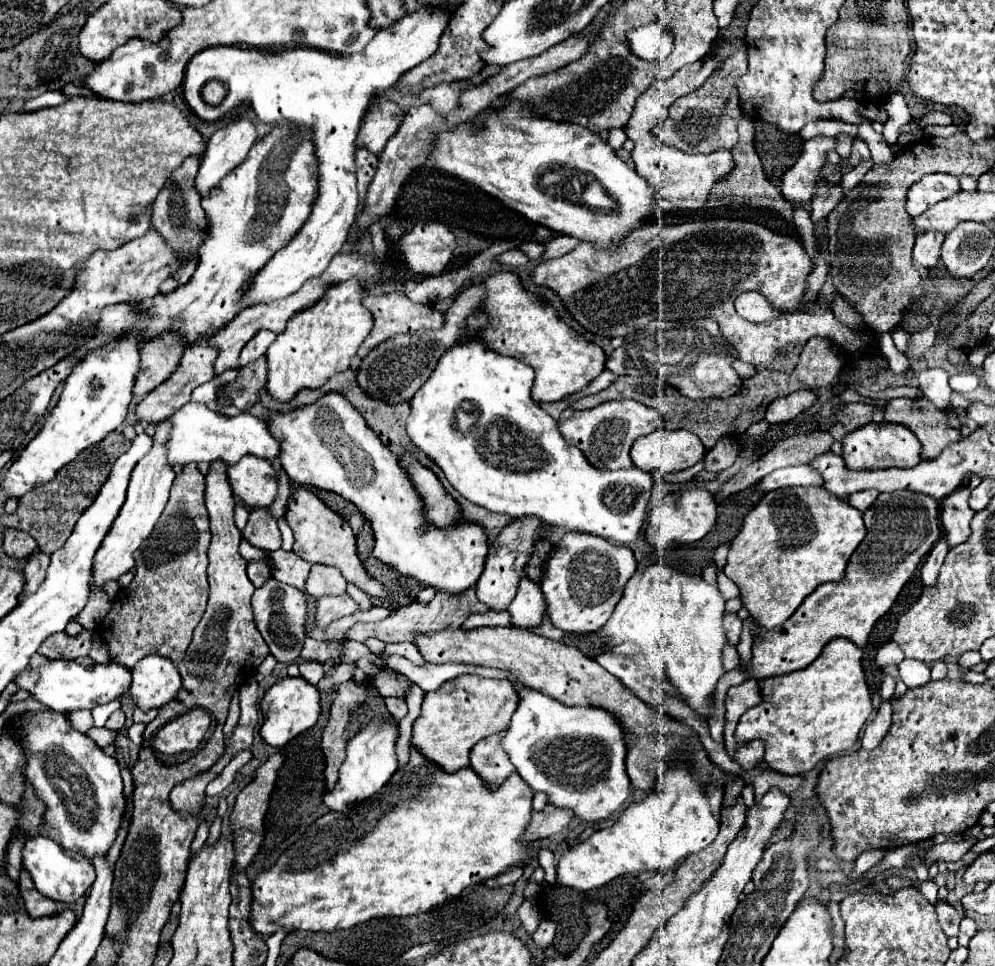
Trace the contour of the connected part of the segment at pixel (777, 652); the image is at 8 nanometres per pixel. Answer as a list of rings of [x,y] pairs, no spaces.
[[[893,491],[893,493],[881,493],[873,507],[863,513],[863,521],[867,527],[867,535],[863,543],[857,547],[855,555],[851,557],[845,577],[835,583],[825,583],[819,585],[791,615],[789,621],[783,623],[781,629],[765,629],[759,627],[759,637],[753,641],[753,659],[751,663],[743,669],[749,671],[755,679],[765,679],[773,675],[785,675],[793,673],[797,669],[805,669],[811,665],[821,649],[835,637],[845,637],[853,641],[857,647],[865,647],[871,629],[875,623],[891,609],[895,603],[897,595],[905,587],[905,583],[913,577],[917,565],[921,559],[933,549],[933,545],[941,539],[941,523],[939,523],[939,501],[929,499],[929,495],[921,495],[919,491]]]

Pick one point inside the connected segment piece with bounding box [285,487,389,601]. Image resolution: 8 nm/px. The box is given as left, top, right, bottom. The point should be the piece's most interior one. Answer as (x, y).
(321, 536)

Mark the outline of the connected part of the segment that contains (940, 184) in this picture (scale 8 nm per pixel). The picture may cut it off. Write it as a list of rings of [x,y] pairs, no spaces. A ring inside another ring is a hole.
[[[945,173],[925,175],[913,187],[909,187],[907,201],[905,201],[905,211],[911,217],[917,217],[917,215],[925,213],[929,207],[933,207],[935,203],[939,203],[943,199],[949,199],[959,189],[961,189],[959,179],[953,177],[953,175],[945,175]]]

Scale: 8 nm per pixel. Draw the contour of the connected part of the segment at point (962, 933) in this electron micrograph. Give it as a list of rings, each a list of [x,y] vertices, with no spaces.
[[[963,917],[963,919],[961,919],[961,929],[959,929],[959,935],[957,935],[959,945],[967,947],[969,941],[971,941],[971,937],[973,937],[975,933],[977,933],[977,923],[975,923],[973,919],[969,919],[969,917]]]

